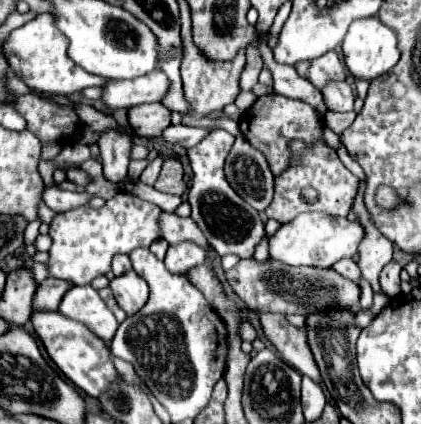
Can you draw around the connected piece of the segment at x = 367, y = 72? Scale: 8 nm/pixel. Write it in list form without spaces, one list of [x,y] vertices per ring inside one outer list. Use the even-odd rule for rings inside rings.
[[[377,16],[363,18],[363,20],[353,22],[353,26],[349,26],[349,32],[347,32],[345,42],[343,42],[343,56],[345,56],[347,70],[355,78],[371,82],[373,78],[387,74],[399,62],[397,38],[395,38],[393,30],[387,30],[387,26],[381,24],[381,20]]]

